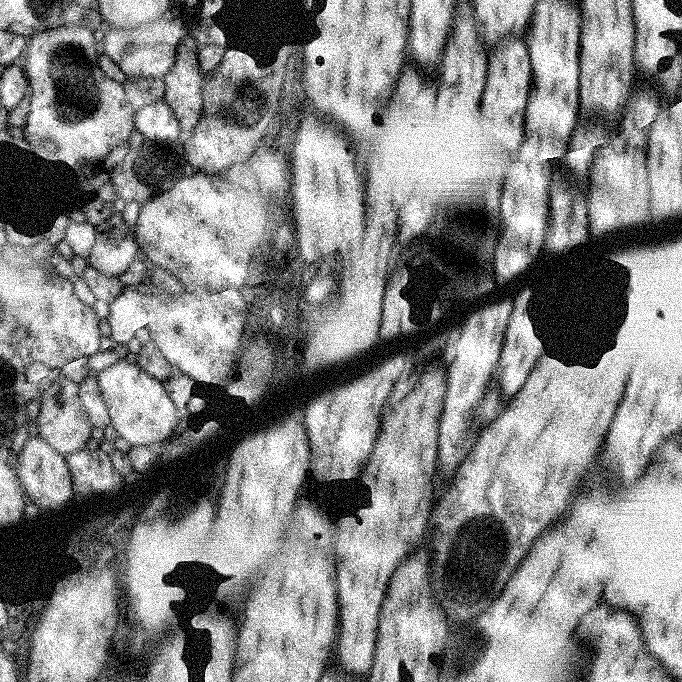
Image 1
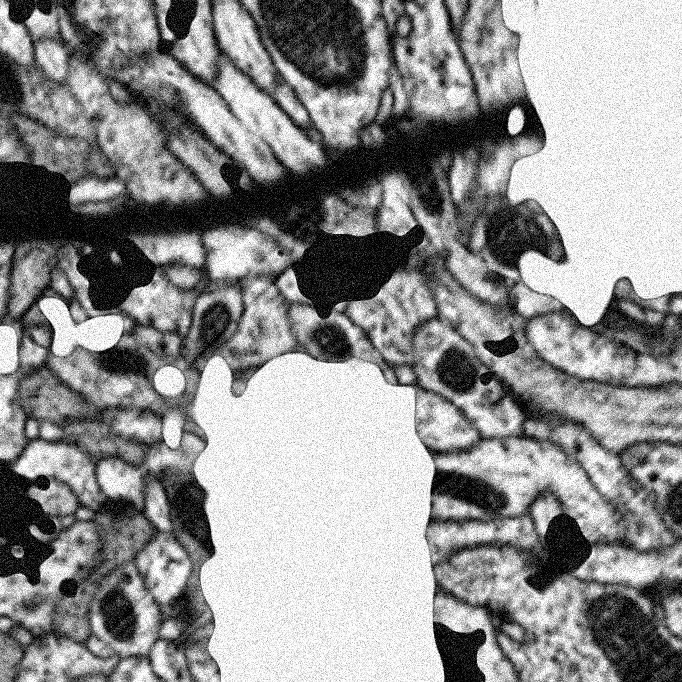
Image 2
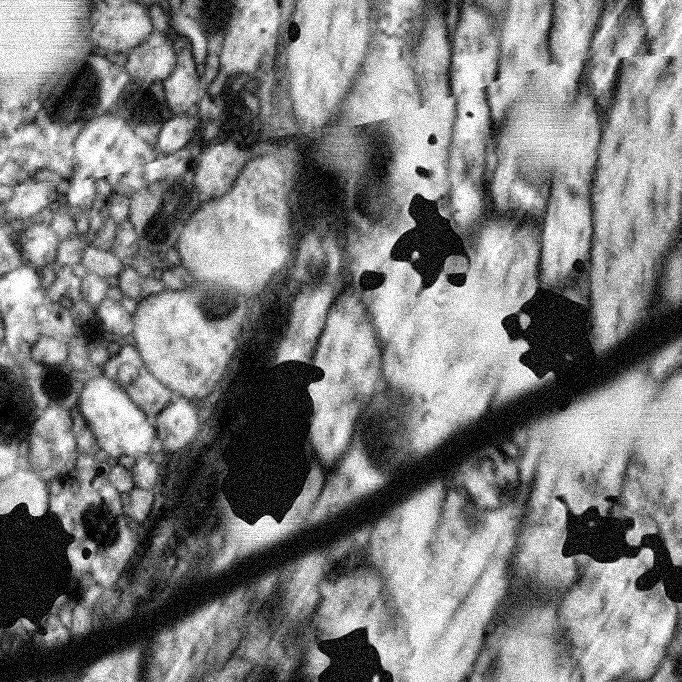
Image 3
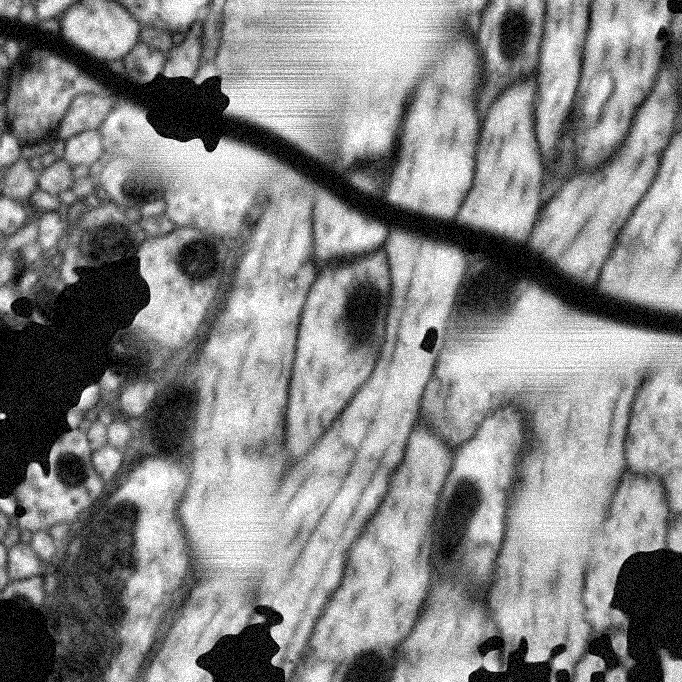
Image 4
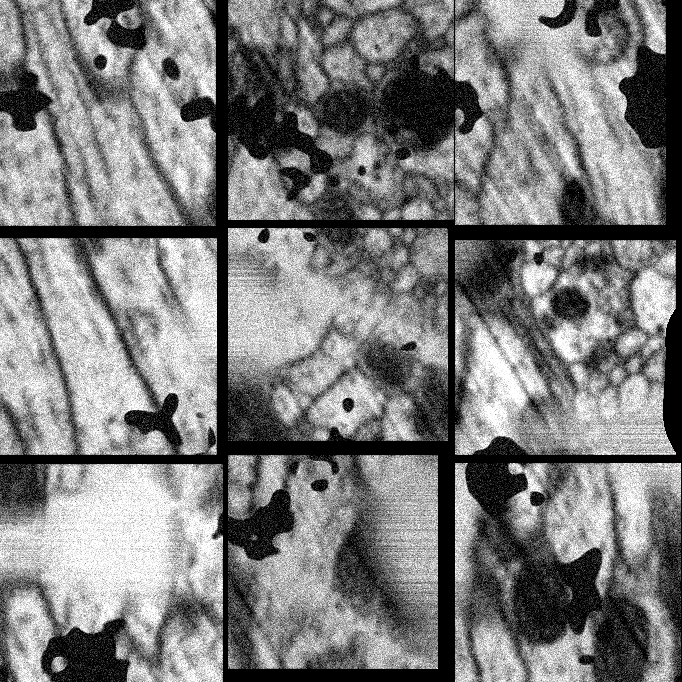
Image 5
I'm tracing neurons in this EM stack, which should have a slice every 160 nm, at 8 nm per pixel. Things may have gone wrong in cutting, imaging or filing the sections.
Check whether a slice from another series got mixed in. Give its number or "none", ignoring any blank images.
2

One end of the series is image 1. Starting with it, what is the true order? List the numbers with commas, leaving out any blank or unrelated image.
1, 3, 5, 4

